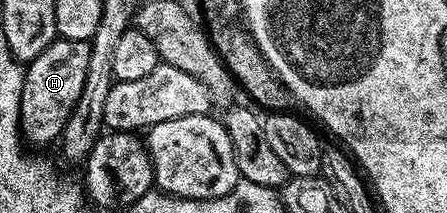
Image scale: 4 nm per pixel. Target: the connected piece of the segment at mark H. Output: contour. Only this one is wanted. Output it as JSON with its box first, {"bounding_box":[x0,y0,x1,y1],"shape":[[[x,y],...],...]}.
{"bounding_box":[19,37,90,144],"shape":[[[56,37],[32,63],[26,64],[21,89],[19,130],[28,144],[54,144],[60,138],[78,98],[81,97],[85,73],[89,73],[90,57],[90,42]]]}

